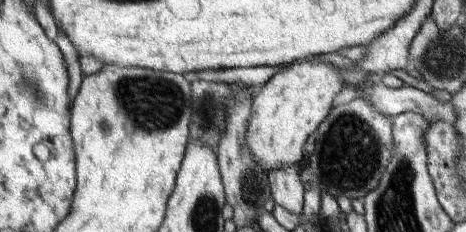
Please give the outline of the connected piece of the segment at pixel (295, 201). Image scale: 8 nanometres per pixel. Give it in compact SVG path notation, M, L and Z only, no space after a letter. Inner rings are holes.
M283 165L268 171L272 196L276 205L282 206L289 214L301 215L304 209L304 179L296 165Z

